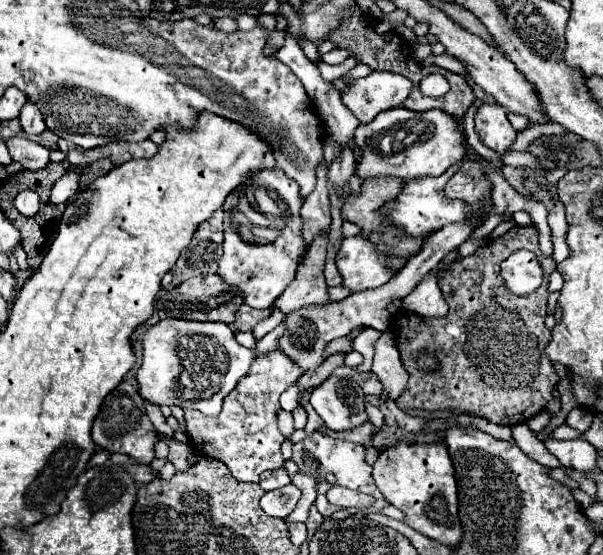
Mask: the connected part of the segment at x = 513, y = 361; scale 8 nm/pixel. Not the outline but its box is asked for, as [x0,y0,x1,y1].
[391,225,559,425]

